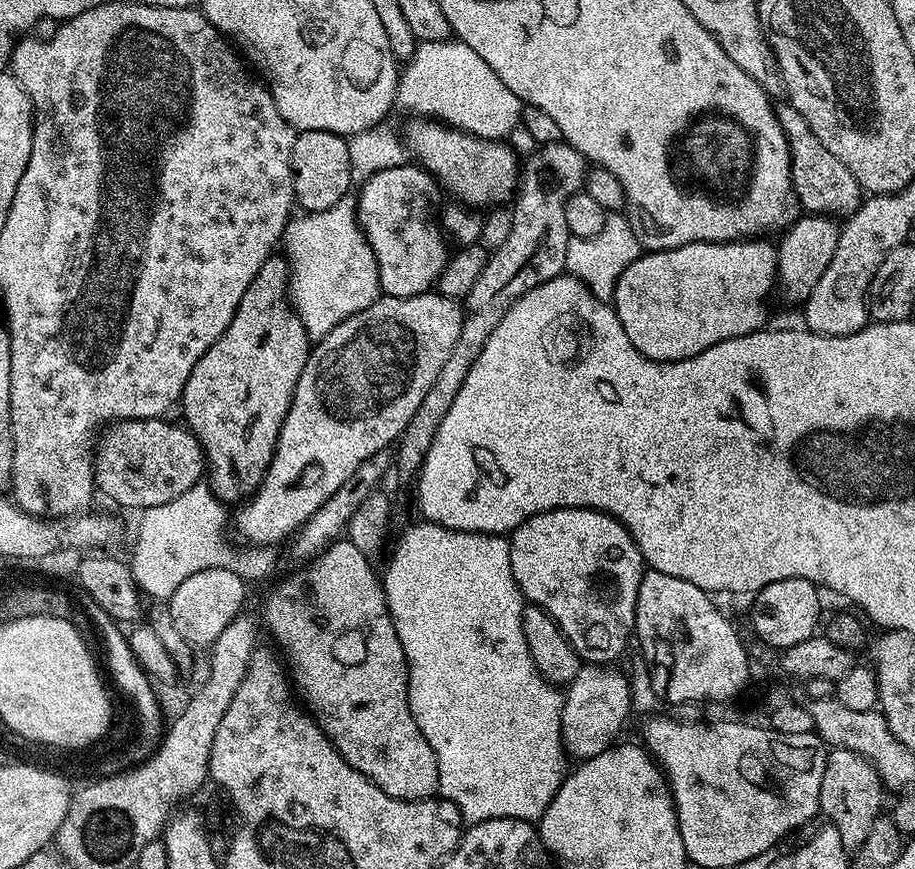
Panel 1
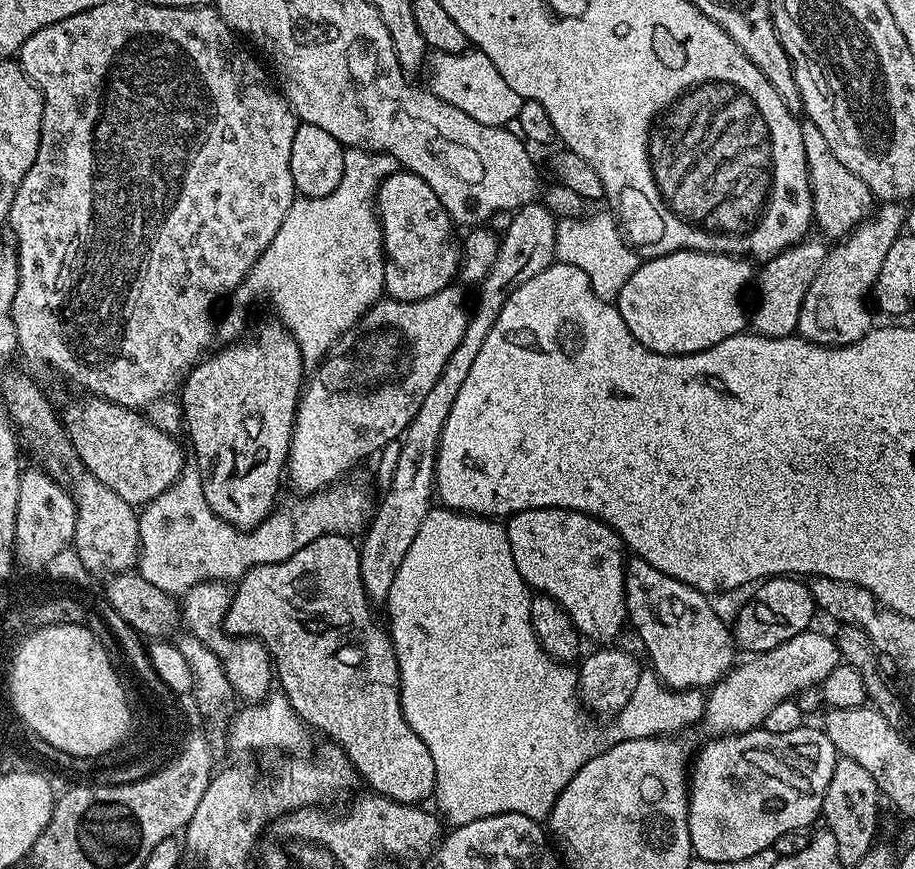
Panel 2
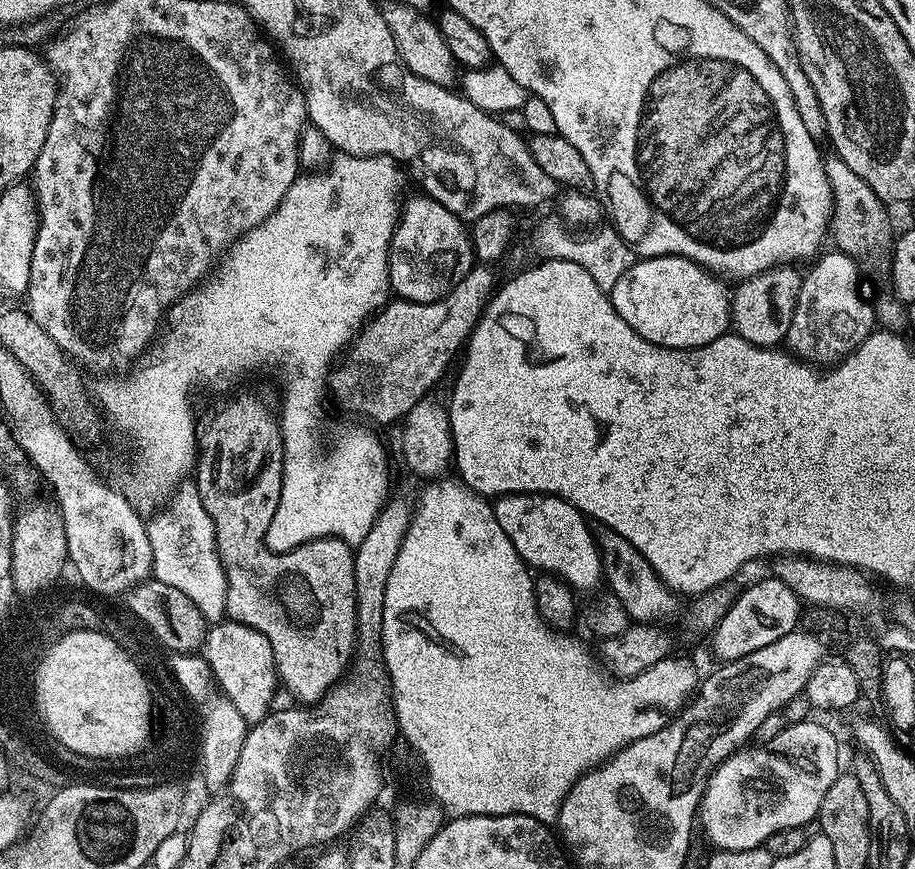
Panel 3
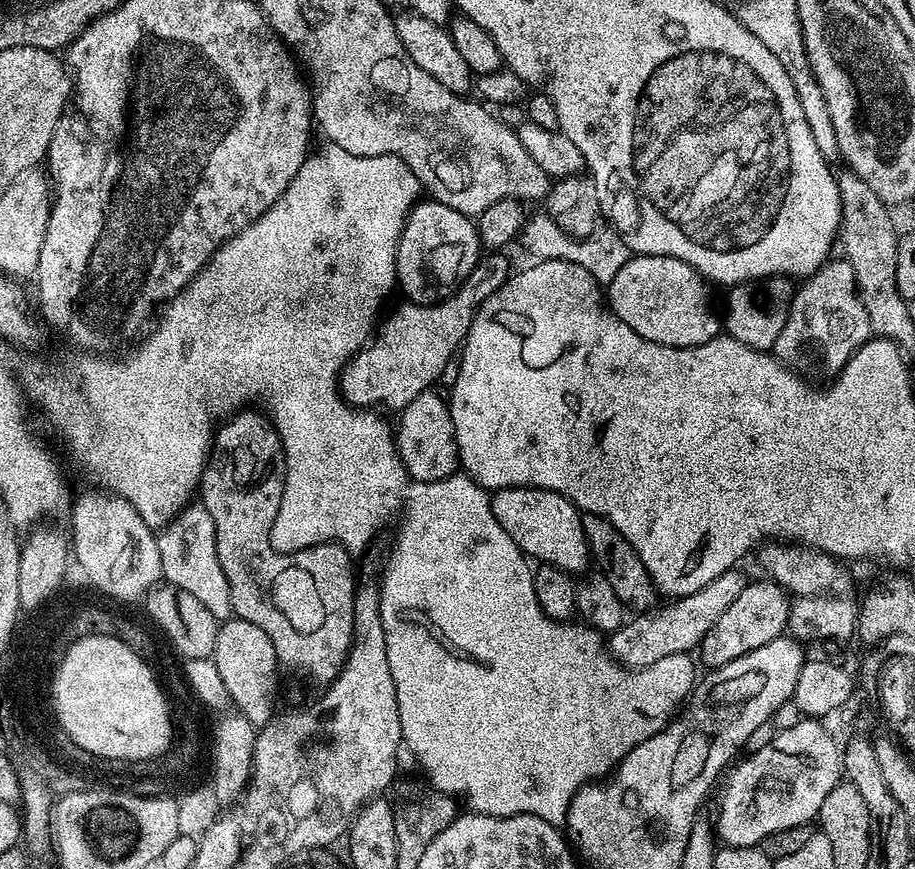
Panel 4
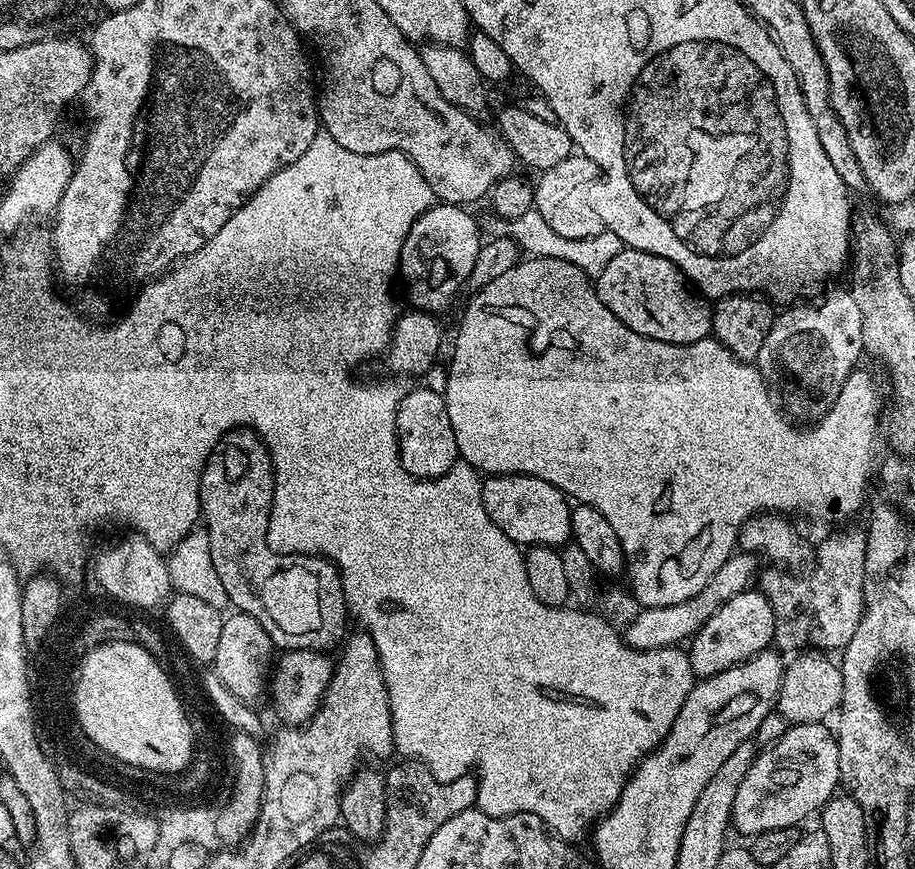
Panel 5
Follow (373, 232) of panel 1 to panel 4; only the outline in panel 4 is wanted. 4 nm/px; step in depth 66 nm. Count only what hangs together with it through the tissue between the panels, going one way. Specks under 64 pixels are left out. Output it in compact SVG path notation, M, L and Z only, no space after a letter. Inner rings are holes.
M424 198L413 207L396 247L396 283L413 304L439 304L459 288L482 255L480 232L473 217Z

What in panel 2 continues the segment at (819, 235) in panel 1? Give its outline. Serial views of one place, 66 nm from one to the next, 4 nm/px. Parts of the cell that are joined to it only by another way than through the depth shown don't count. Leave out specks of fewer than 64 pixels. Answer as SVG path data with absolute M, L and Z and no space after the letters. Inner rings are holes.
M802 239L796 244L791 244L789 248L784 248L777 256L763 261L761 268L764 269L761 272L759 269L758 275L754 280L756 305L753 308L751 305L750 308L750 328L755 335L782 338L783 336L791 336L796 332L798 314L802 310L802 302L806 298L806 290L810 290L810 282L814 282L814 278L818 278L818 270L822 270L830 251L829 245L823 239L820 239L821 241L812 239Z

